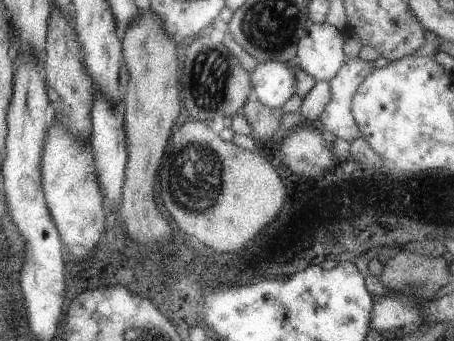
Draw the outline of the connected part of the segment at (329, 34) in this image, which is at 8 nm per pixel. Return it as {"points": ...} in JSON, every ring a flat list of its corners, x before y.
{"points":[[327,22,309,23,299,40,297,66,315,80,329,82,348,58,339,31]]}

